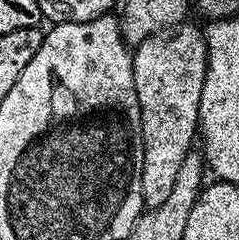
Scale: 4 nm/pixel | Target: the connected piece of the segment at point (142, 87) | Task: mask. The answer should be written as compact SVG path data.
M182 23L168 34L149 36L133 52L135 94L141 111L141 137L143 138L143 202L146 209L158 208L167 202L175 174L183 166L183 158L194 147L193 135L199 132L199 98L207 74L207 46L200 27Z

